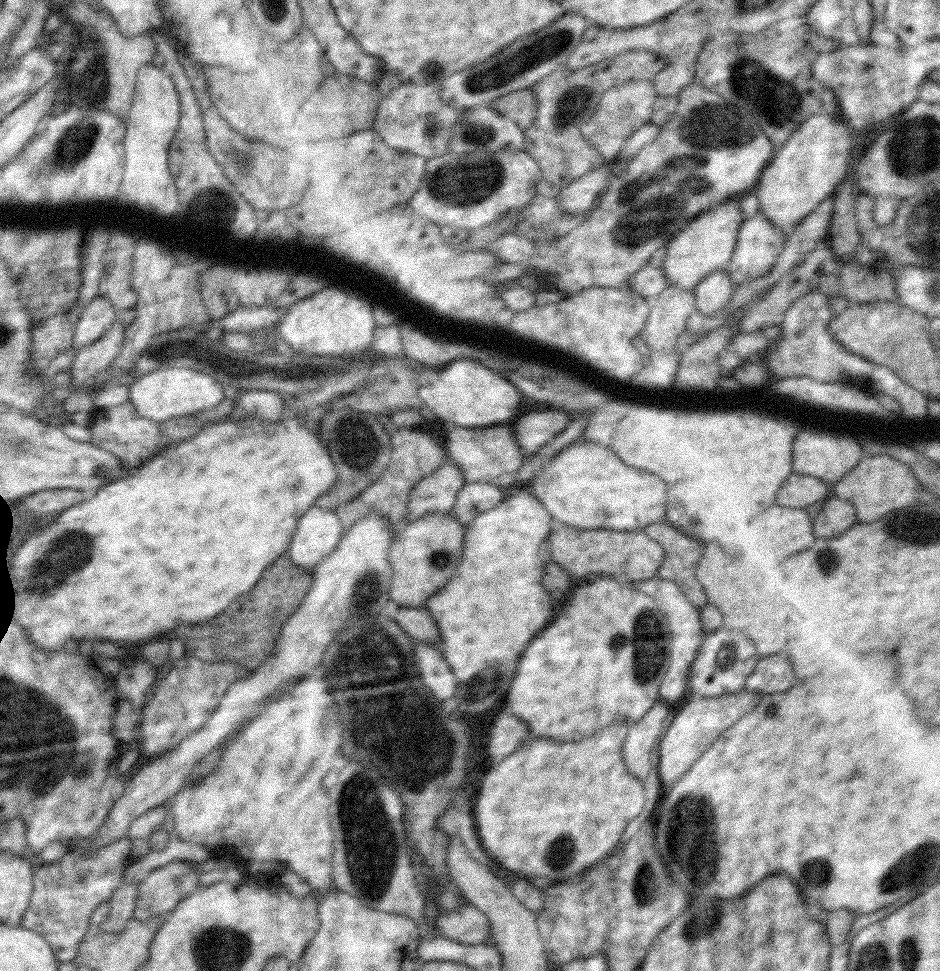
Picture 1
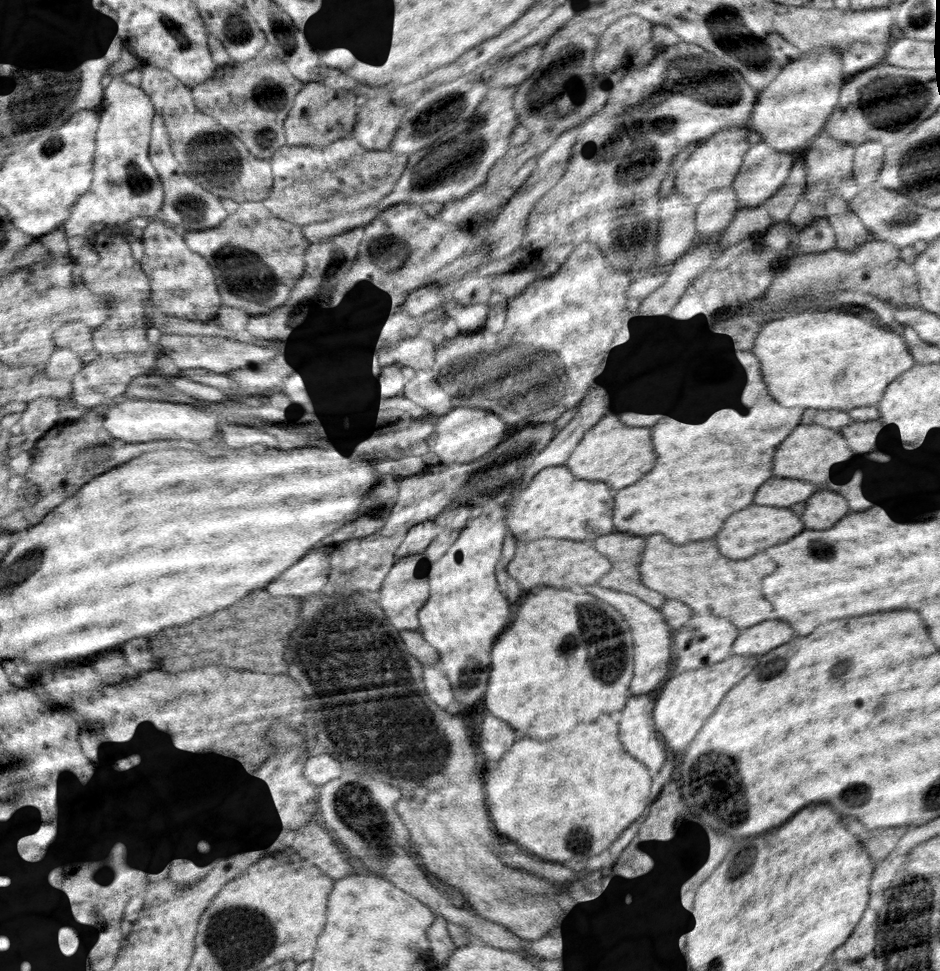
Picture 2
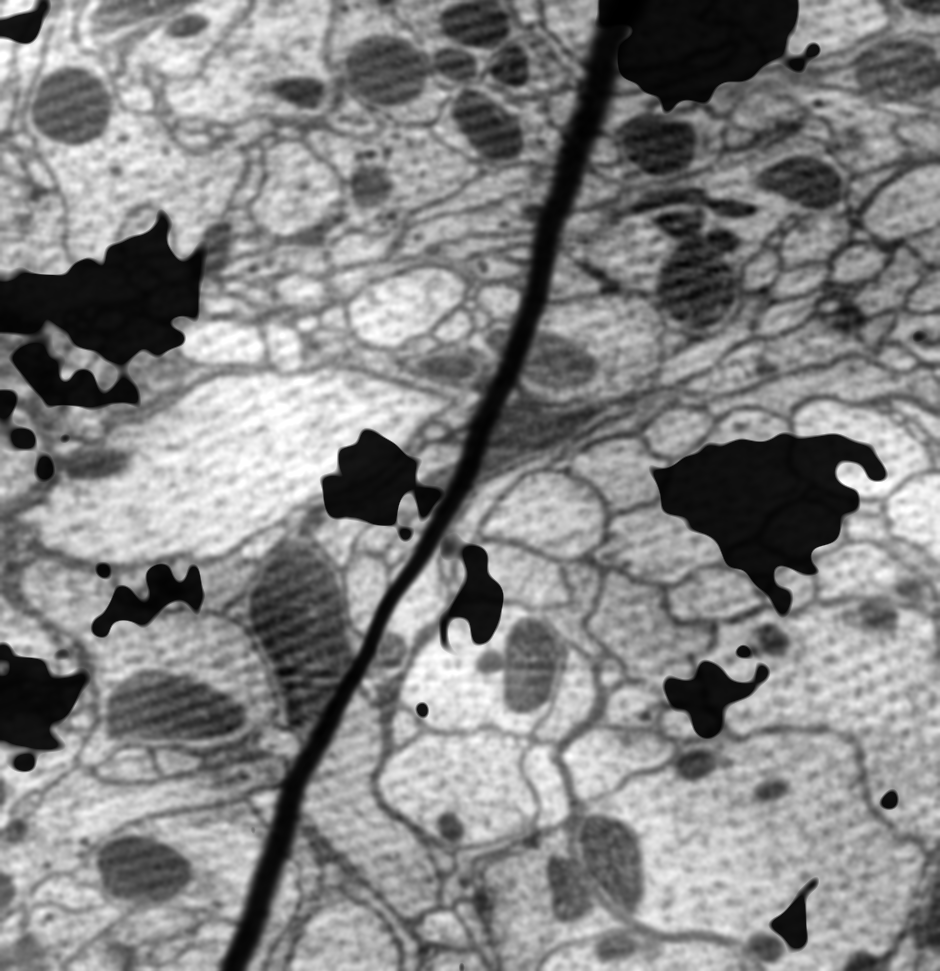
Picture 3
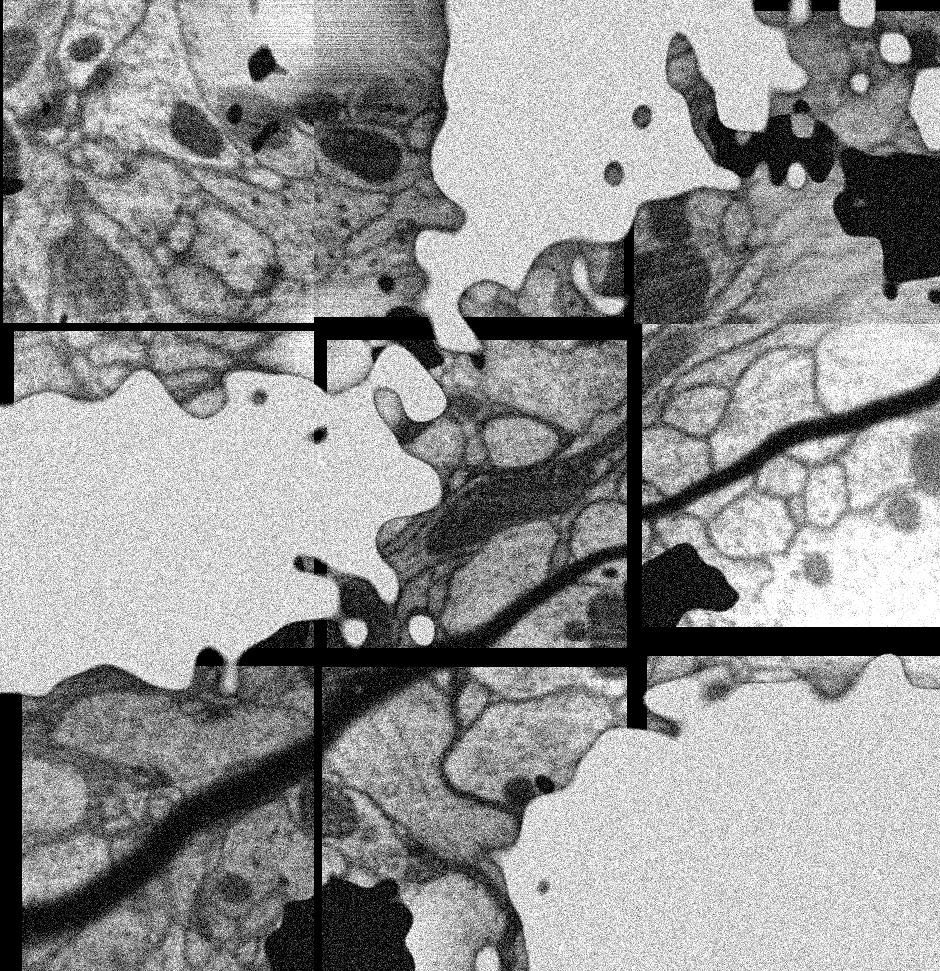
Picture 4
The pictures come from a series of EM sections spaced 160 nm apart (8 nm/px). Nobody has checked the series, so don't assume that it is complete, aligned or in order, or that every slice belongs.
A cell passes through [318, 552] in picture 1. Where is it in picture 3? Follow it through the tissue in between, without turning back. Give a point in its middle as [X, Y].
[258, 548]

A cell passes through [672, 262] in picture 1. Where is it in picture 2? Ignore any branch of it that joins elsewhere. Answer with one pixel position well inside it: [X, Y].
[715, 164]

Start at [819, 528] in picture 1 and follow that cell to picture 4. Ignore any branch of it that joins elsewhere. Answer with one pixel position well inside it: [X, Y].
[826, 495]

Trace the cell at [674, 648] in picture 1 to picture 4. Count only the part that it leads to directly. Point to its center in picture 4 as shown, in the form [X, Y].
[679, 661]

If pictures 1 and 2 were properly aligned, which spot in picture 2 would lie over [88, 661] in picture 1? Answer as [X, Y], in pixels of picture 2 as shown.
[31, 694]

